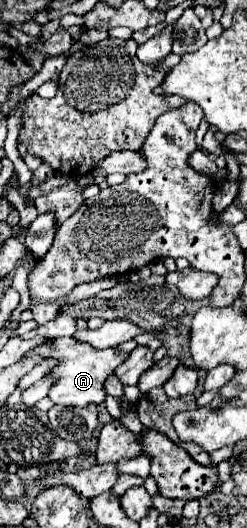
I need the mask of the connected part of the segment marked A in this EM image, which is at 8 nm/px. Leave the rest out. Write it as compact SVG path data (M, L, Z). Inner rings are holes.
M60 337L54 339L52 345L42 345L30 351L30 355L42 355L44 359L56 357L62 363L52 371L52 375L58 377L58 383L50 389L48 397L52 399L54 405L64 405L64 407L86 407L88 403L104 403L106 401L106 389L104 381L106 377L114 375L114 369L122 365L128 359L128 353L118 351L118 349L94 349L92 345L78 341L74 337Z

